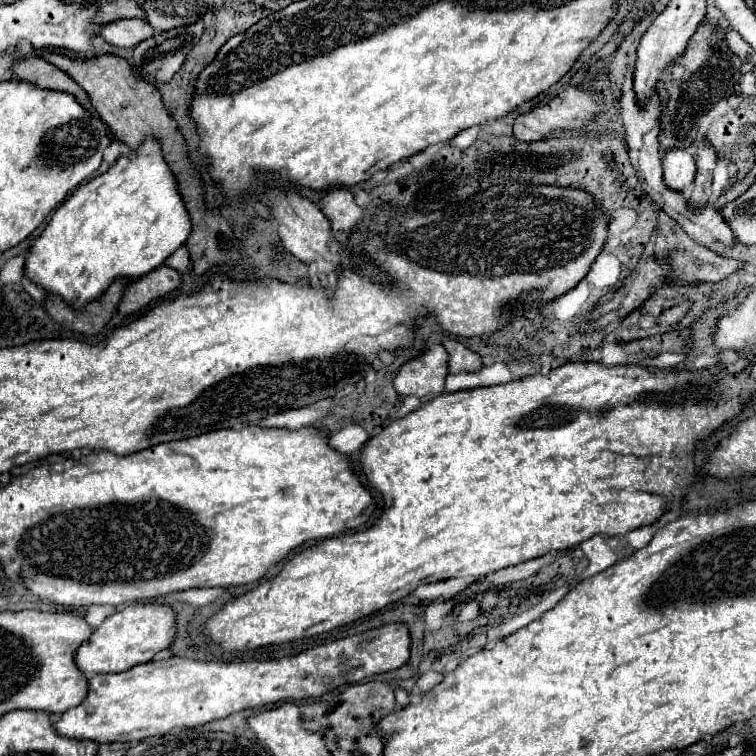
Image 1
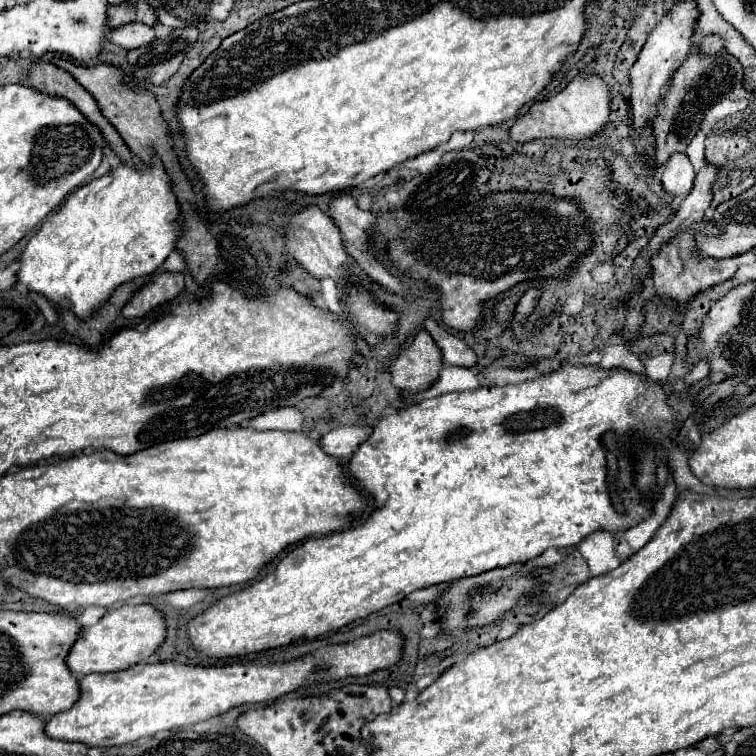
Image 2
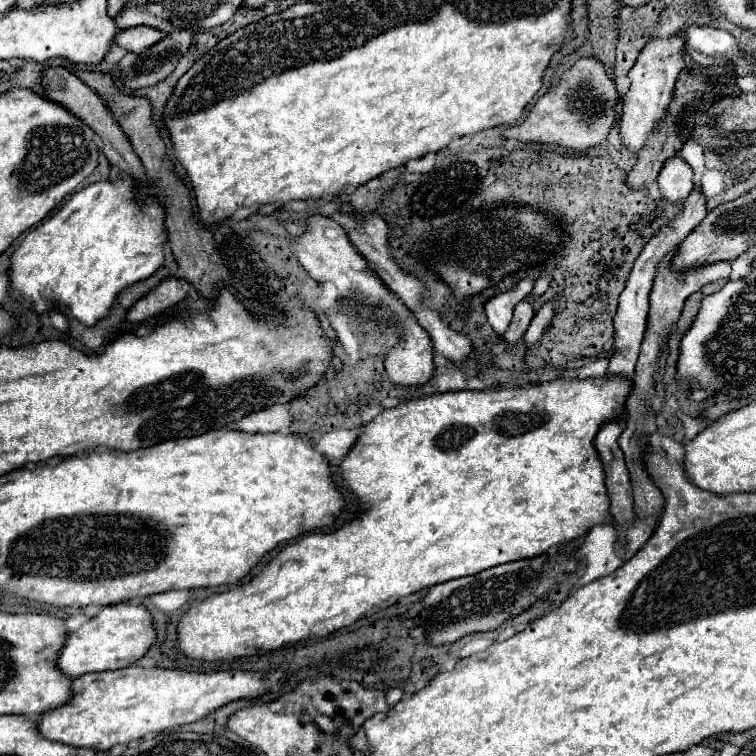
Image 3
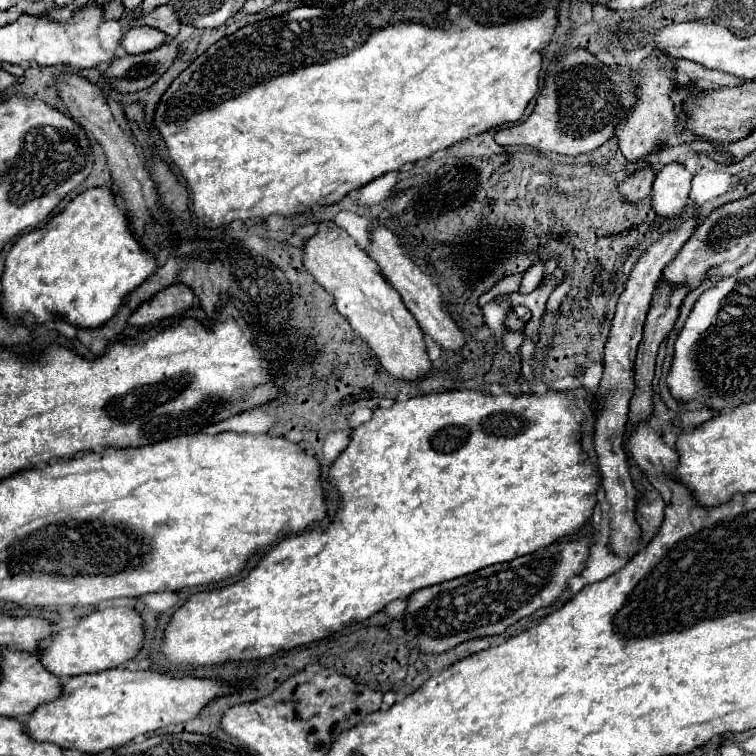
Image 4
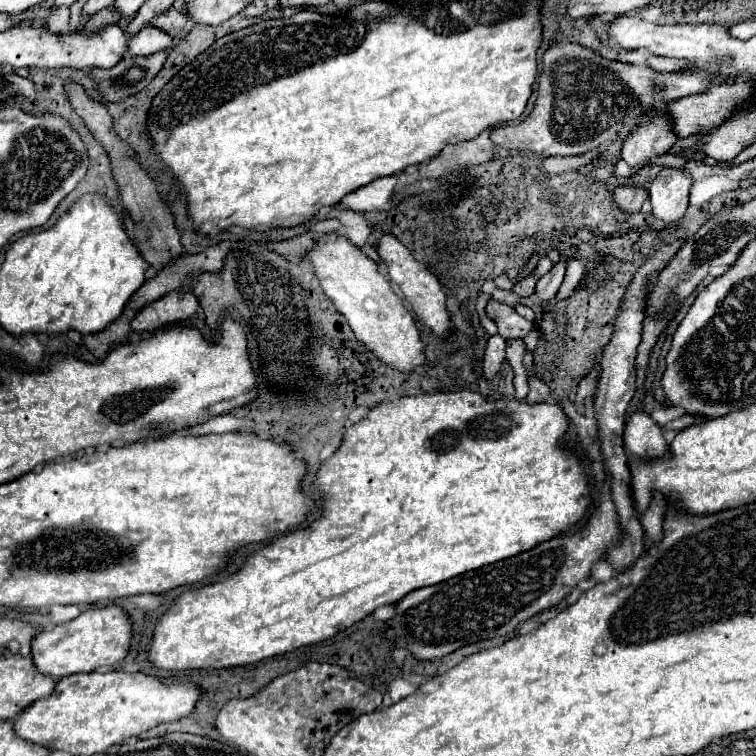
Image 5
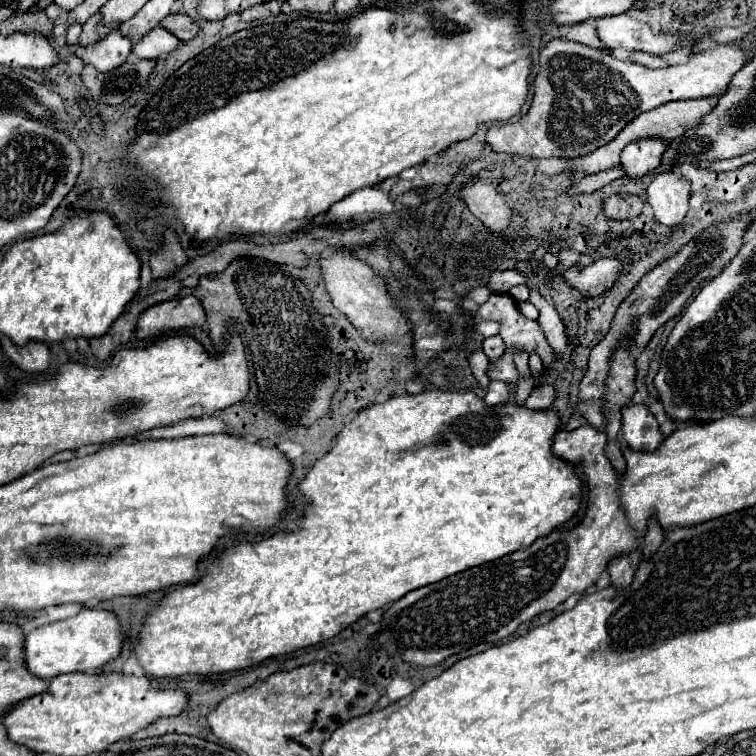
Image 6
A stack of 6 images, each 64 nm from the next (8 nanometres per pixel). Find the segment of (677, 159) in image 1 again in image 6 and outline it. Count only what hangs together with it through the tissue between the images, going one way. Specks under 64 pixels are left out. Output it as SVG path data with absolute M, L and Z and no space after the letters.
M676 172L658 174L648 186L648 204L664 226L678 226L688 212L690 184Z

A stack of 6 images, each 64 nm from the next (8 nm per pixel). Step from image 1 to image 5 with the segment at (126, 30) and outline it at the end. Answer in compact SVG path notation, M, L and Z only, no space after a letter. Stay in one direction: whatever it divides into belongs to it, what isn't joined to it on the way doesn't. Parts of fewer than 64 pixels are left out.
M148 26L128 42L128 54L130 56L152 56L156 52L172 48L174 38L170 34L164 34L164 30Z

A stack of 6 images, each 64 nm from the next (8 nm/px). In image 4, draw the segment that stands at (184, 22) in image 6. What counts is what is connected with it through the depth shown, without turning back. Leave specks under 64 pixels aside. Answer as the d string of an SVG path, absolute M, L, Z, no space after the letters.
M160 6L152 14L148 14L148 16L138 14L136 20L134 20L134 26L144 26L144 24L166 32L168 38L174 38L180 32L180 26L182 26L178 16L176 16L176 12L172 10L172 6Z

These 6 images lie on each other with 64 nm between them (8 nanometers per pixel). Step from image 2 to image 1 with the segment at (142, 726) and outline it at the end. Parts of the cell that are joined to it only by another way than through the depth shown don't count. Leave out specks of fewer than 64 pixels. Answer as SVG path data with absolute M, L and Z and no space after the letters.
M388 624L378 630L368 630L360 636L342 638L336 642L328 642L316 646L312 650L300 652L296 656L286 656L280 660L252 660L252 662L198 662L190 658L166 658L158 662L138 664L126 672L118 674L96 674L88 680L88 694L82 704L66 710L54 724L54 730L66 738L78 740L94 740L98 744L112 742L138 742L150 736L160 736L170 732L172 728L194 728L212 720L226 718L244 708L256 708L274 704L280 700L302 700L322 696L336 686L348 682L360 682L362 678L396 670L410 656L410 636L406 624Z

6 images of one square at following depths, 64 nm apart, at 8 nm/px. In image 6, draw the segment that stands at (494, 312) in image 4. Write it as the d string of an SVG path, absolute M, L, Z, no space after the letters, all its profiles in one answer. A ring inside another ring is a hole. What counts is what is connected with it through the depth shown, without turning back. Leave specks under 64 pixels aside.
M500 335L492 336L483 341L483 352L489 362L497 360L502 356L505 350L505 344ZM490 382L484 402L489 406L498 406L508 402L508 398L510 398L510 386L506 382Z

